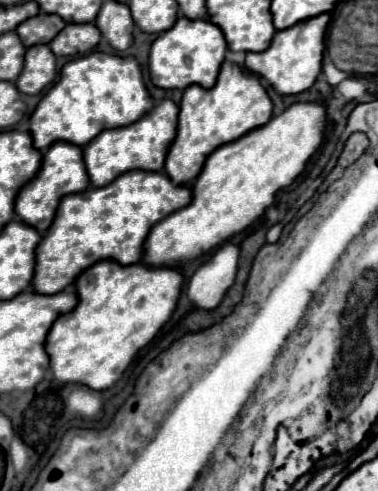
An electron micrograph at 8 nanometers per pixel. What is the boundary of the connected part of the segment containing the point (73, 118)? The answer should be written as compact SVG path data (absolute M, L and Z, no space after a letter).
M92 52L70 60L62 72L60 80L44 94L30 116L30 132L40 152L46 152L58 140L84 146L102 130L128 126L152 108L140 64L132 56Z

